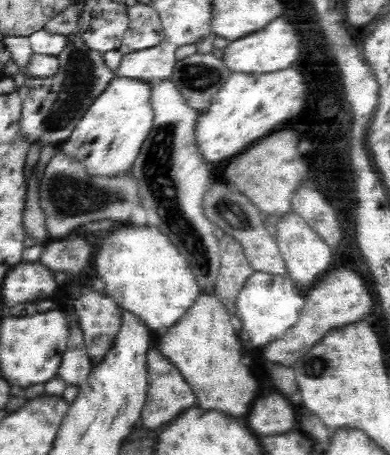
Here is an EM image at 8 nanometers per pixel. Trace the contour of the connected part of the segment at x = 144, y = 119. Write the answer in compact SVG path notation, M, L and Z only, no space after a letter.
M115 77L92 102L72 134L58 147L68 158L80 162L91 177L119 176L130 171L141 144L151 131L155 110L151 103L151 85L135 79Z

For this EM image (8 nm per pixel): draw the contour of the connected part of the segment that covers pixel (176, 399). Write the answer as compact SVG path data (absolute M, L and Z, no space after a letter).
M156 345L151 346L147 352L147 371L148 371L148 390L141 412L141 421L146 428L162 428L166 426L170 420L176 420L180 412L188 410L194 406L196 398L186 379L182 373L166 358Z

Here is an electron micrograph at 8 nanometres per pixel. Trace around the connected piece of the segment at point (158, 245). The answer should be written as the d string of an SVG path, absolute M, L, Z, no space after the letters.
M148 224L110 230L110 234L100 240L100 246L97 246L92 257L94 258L92 265L96 266L96 272L104 282L105 295L114 298L121 309L130 309L152 332L165 331L174 327L200 294L199 286L187 260L166 235L160 233L158 228L150 228Z

